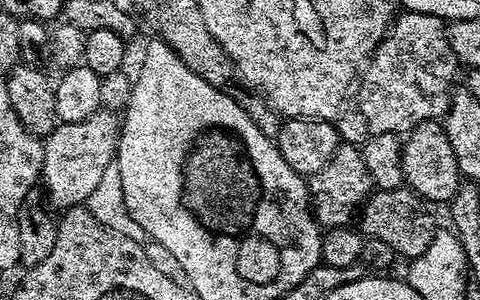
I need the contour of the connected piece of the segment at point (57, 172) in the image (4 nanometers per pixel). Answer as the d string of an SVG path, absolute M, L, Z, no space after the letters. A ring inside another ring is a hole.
M99 110L82 122L59 123L43 141L41 185L47 201L65 210L83 205L102 180L108 163L115 159L119 141L119 117L113 111Z

